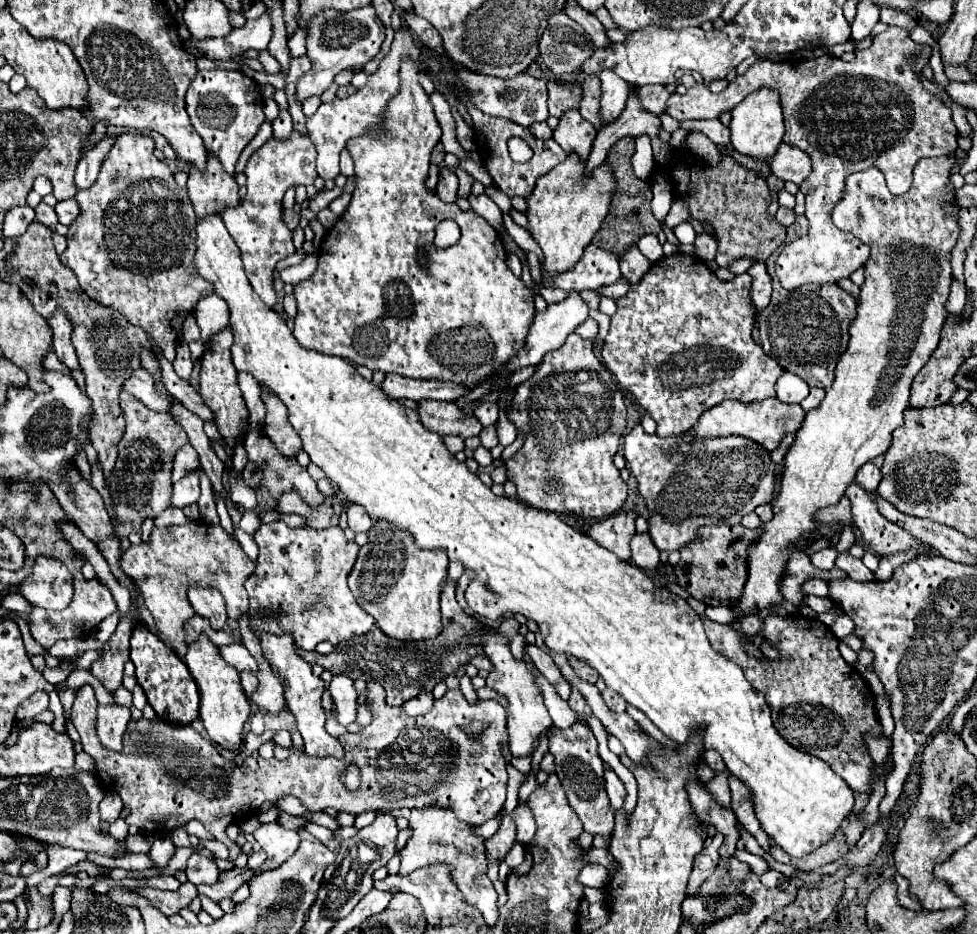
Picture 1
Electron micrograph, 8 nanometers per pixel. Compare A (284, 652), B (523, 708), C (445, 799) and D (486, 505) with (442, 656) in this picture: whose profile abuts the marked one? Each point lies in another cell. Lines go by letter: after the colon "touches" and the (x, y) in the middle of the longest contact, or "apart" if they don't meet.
A: touches (301, 657)
B: touches (493, 632)
C: touches (385, 694)
D: touches (481, 619)

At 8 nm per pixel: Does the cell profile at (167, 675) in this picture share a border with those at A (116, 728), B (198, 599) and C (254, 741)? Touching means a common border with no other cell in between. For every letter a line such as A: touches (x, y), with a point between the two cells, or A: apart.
A: apart
B: apart
C: apart

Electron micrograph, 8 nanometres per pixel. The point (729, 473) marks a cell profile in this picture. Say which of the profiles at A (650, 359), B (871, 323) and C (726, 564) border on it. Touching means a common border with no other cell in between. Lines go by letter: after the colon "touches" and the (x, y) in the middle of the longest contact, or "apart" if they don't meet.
A: touches (668, 436)
B: touches (775, 491)
C: touches (708, 525)

